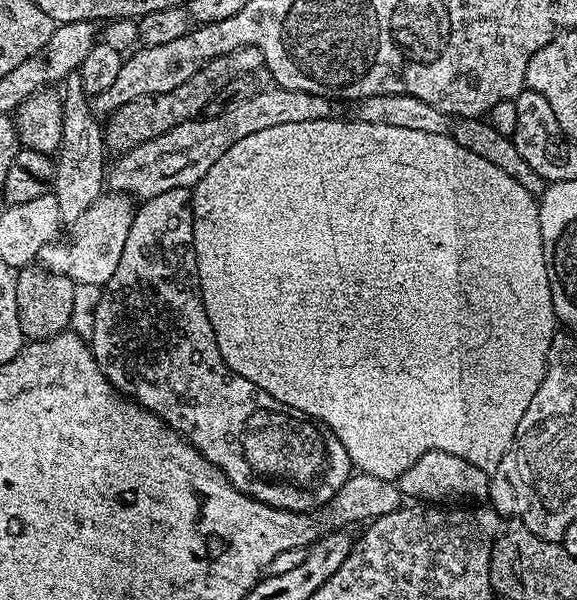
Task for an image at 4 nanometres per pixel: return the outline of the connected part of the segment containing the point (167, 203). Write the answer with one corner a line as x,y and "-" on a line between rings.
190,188
167,189
167,193
159,193
159,197
144,200
136,208
131,233
127,233
127,245
123,245
123,257
119,257
119,266
115,269
114,275
111,276
111,281
107,281
104,287
100,288
98,295
101,296
98,297
97,308
93,311
91,346
95,361
101,372
107,377
113,390
128,397
132,402
138,403
141,407
147,408
151,414
158,415
172,431
179,432
197,452
203,457
207,457
207,461
211,461
211,465
218,467
229,478
229,483
235,485
235,489
239,489
244,495
251,496
263,505
302,513
316,512
316,507
324,508
333,500
335,493
339,493
339,489
343,489
343,485
351,474
351,464
349,454
343,449
339,437
335,437
335,433
331,433
329,427
322,427
317,420
305,415
299,409
291,409
287,405
275,401
275,397
271,397
255,385
251,385
251,381
247,381
247,377
239,377
239,373
235,373
223,361
223,357
219,353
219,345
215,341
215,329
211,329
207,309
201,300
197,258
193,248
193,197

